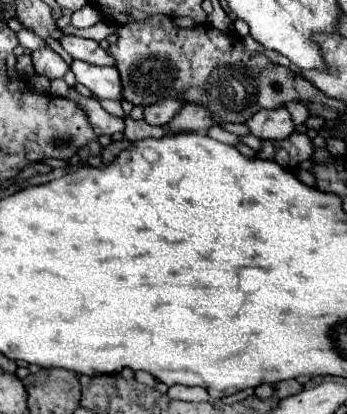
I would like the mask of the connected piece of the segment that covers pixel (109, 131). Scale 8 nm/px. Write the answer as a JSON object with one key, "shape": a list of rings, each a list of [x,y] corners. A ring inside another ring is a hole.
{"shape":[[[71,90],[67,98],[79,102],[79,104],[83,106],[83,110],[87,112],[89,122],[91,122],[91,126],[93,126],[93,130],[95,130],[97,136],[103,136],[103,134],[113,136],[113,134],[125,130],[123,118],[115,118],[115,116],[111,116],[109,112],[105,112],[105,110],[101,108],[99,100],[95,100],[95,98],[83,98],[83,96],[79,96],[75,90]]]}

